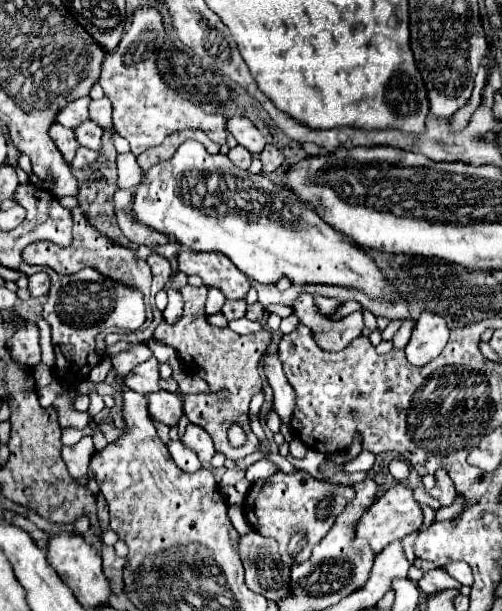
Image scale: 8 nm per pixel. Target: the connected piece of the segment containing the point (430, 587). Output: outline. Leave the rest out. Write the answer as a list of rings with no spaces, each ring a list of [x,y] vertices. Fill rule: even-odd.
[[[440,567],[430,569],[428,573],[424,573],[424,577],[418,581],[418,587],[424,595],[430,595],[434,591],[446,591],[446,589],[458,589],[460,585],[456,585],[452,581],[452,577],[448,577]]]

